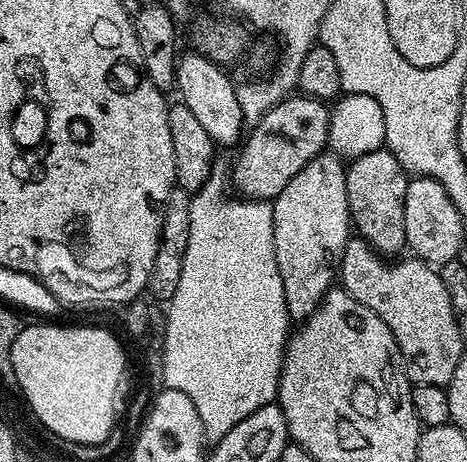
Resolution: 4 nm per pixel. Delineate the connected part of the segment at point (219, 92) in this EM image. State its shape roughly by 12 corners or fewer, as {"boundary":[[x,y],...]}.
{"boundary":[[182,52],[176,88],[214,146],[247,125],[238,86],[216,61]]}

